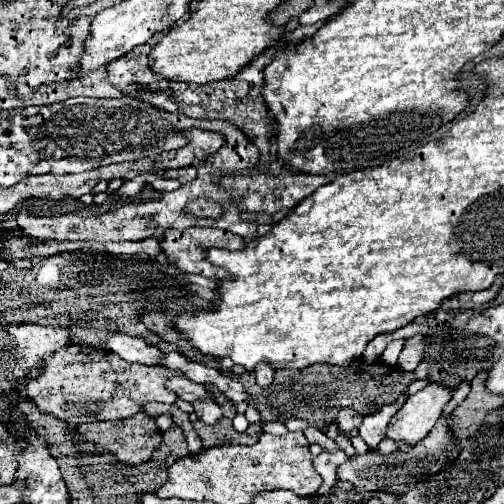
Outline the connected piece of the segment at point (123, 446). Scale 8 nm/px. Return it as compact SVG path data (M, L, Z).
M138 412L136 416L124 418L124 420L112 420L112 422L92 422L92 424L80 424L78 434L84 436L88 442L96 444L98 448L114 454L120 462L128 466L136 466L142 462L148 462L154 454L154 450L160 446L160 430L154 424L154 418L146 416L144 412Z

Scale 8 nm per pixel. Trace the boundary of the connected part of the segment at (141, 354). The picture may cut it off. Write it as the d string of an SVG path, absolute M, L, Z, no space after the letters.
M112 334L106 340L108 350L116 352L120 358L128 360L128 362L138 362L138 364L148 364L148 366L156 366L160 364L164 352L154 346L148 344L144 338L134 338L128 334Z

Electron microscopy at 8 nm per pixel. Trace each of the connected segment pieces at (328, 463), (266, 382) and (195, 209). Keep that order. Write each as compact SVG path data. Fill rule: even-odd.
M338 450L338 452L320 452L318 456L318 474L322 476L324 484L320 486L318 494L312 496L312 500L318 500L320 496L328 494L332 490L332 486L336 484L336 470L340 464L344 464L344 452Z
M261 362L256 367L256 381L260 388L268 388L272 384L272 378L274 378L274 370L268 366L268 364Z
M194 200L194 204L190 204L186 208L186 212L194 214L194 216L210 216L210 218L218 218L222 214L222 206L212 202L212 200Z

